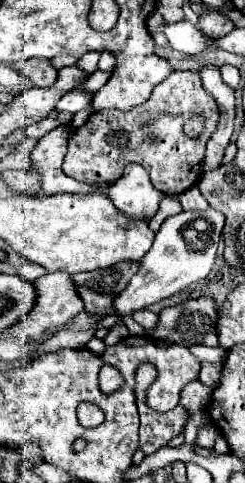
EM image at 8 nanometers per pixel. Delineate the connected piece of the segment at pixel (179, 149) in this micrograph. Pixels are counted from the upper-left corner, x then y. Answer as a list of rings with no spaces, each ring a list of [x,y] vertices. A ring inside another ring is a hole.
[[[181,70],[173,72],[169,78],[155,86],[149,98],[149,108],[157,114],[151,120],[159,122],[159,130],[151,126],[127,128],[119,126],[117,120],[93,114],[69,136],[69,150],[63,160],[63,172],[81,182],[115,182],[129,162],[137,162],[149,172],[153,186],[163,194],[181,194],[195,186],[201,178],[205,142],[213,134],[219,120],[215,100],[203,90],[195,72]],[[195,116],[203,120],[203,132],[197,138],[189,138],[183,134],[183,126]]]

